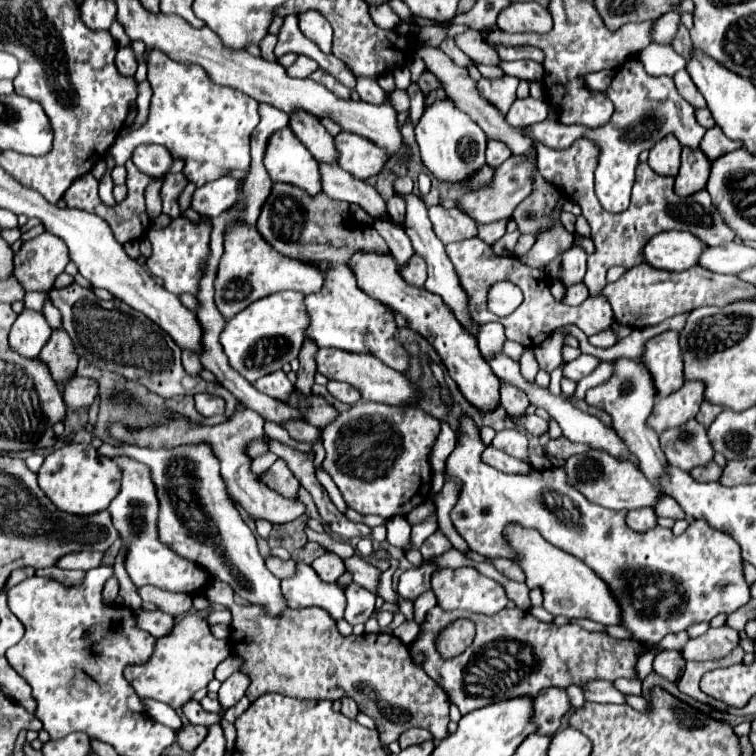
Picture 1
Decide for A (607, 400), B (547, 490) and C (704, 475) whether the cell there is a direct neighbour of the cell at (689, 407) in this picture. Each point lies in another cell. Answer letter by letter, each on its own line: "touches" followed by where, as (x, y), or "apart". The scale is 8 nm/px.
A: touches (648, 416)
B: apart
C: apart

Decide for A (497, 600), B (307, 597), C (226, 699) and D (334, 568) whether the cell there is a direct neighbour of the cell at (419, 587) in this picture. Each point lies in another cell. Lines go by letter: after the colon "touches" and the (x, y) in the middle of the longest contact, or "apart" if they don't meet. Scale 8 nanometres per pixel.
A: touches (430, 578)
B: apart
C: apart
D: apart

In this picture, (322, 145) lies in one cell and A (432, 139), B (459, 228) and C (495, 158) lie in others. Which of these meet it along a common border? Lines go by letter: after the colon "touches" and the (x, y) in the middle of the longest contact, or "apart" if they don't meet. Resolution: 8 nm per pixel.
A: apart
B: apart
C: apart

